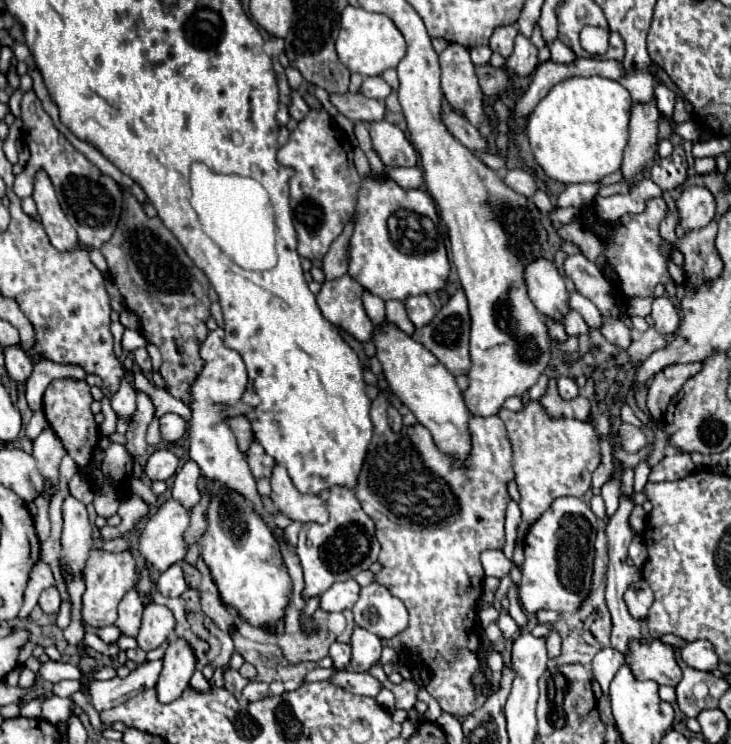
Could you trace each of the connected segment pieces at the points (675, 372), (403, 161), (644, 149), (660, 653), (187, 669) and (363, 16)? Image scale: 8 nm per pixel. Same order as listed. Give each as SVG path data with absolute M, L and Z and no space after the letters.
M700 362L672 364L658 372L648 388L648 410L654 420L662 420L670 398L682 388L682 384L702 370Z
M388 120L370 122L368 126L374 150L380 154L388 168L396 166L416 166L416 152L406 140L404 132Z
M650 100L650 104L632 104L630 138L622 164L622 174L628 182L632 182L632 178L656 156L658 120L660 112L656 108L656 100Z
M652 640L648 646L630 642L630 654L626 656L626 662L632 666L636 678L642 680L654 680L666 686L676 686L682 680L672 646L660 640Z
M172 640L164 654L164 668L156 684L156 694L162 704L174 702L190 682L196 670L196 658L186 640Z
M346 6L342 12L336 52L338 52L340 62L350 72L358 72L362 76L378 76L384 70L398 66L398 62L406 54L406 42L404 42L402 32L396 28L396 24L388 16L366 12L364 8Z

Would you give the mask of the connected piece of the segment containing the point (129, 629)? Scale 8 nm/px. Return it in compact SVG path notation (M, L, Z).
M132 588L130 592L126 592L122 602L118 604L116 626L120 628L122 634L126 634L126 636L136 636L138 634L140 620L142 620L142 610L144 610L144 604L142 604L136 588Z

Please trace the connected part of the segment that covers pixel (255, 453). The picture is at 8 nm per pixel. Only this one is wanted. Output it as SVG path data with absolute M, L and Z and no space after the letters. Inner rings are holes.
M256 440L252 442L246 458L248 458L248 466L250 466L250 470L252 470L252 476L254 476L256 480L260 480L260 478L270 478L270 476L272 476L272 468L274 468L276 462L274 462L272 456L268 456L268 454L264 452L264 448L262 448Z

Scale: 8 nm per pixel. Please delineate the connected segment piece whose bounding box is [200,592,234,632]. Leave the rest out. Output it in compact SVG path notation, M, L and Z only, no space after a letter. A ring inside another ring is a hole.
M202 592L202 612L206 616L210 616L214 620L214 624L218 628L222 628L224 632L232 632L234 630L234 618L228 614L228 610L222 606L222 600L218 594L212 592Z

